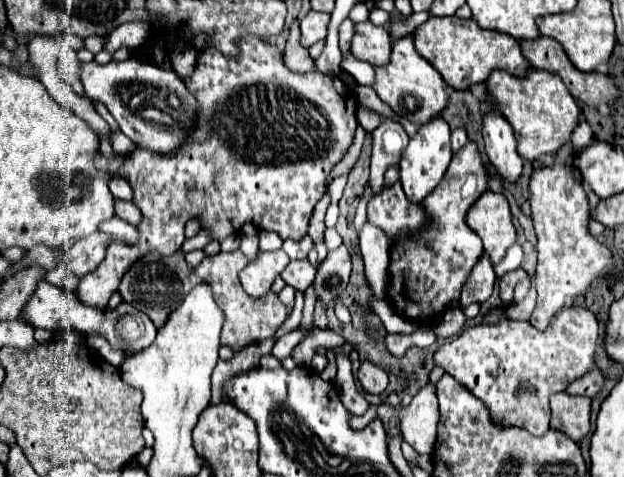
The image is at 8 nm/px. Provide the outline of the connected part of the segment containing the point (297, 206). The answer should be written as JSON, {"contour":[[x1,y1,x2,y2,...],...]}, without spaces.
{"contour":[[244,37,244,41,240,41,240,57,224,57,218,49,204,49,204,53,196,57,194,73,182,81,196,101,200,101,200,117,196,119,196,129,192,129,188,145,182,145,182,149,176,149,176,153,168,157,134,147,126,157,114,155,112,161,104,157,96,159,100,171,112,177,124,177,130,183,134,191,132,203,140,209,142,221,136,227,140,233,138,243,130,245,112,237,100,269,80,281,76,295,88,307,104,309,112,293,116,293,120,277,138,257,150,251,162,255,176,253,184,243,184,225,190,219,200,219,200,227,206,229,214,241,236,235,246,223,252,223,256,229,274,231,280,239,300,241,308,233,314,205,324,195,326,177,346,155,354,139,358,125,354,91,334,75,290,71,282,61,282,53,268,41,260,41,260,37]]}

